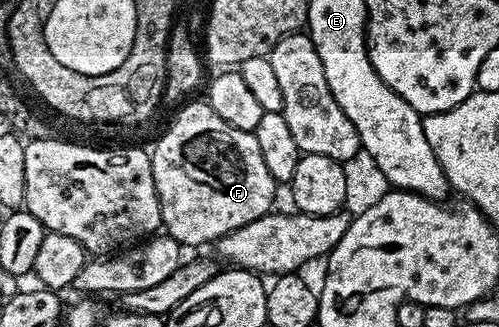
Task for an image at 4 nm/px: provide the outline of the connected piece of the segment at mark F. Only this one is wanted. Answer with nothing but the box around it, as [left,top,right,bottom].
[150,99,276,247]

